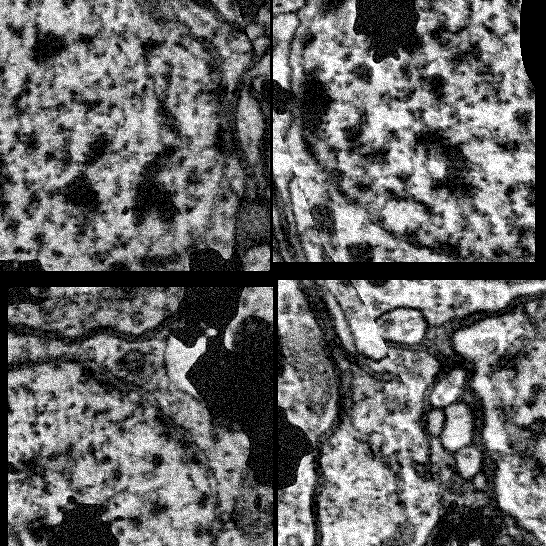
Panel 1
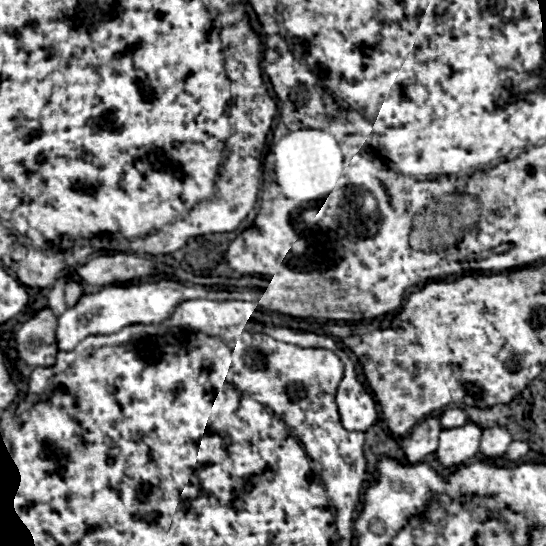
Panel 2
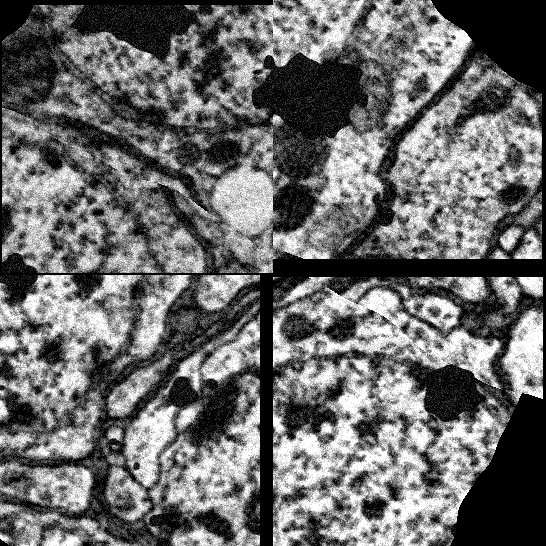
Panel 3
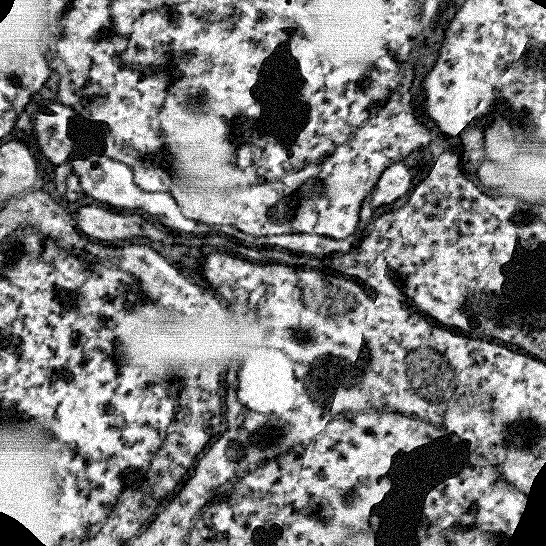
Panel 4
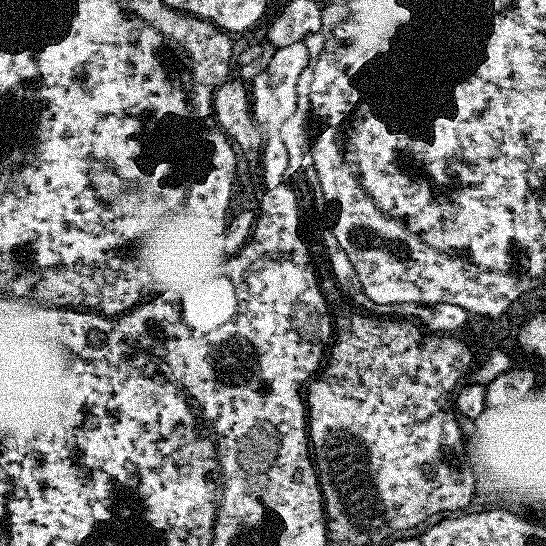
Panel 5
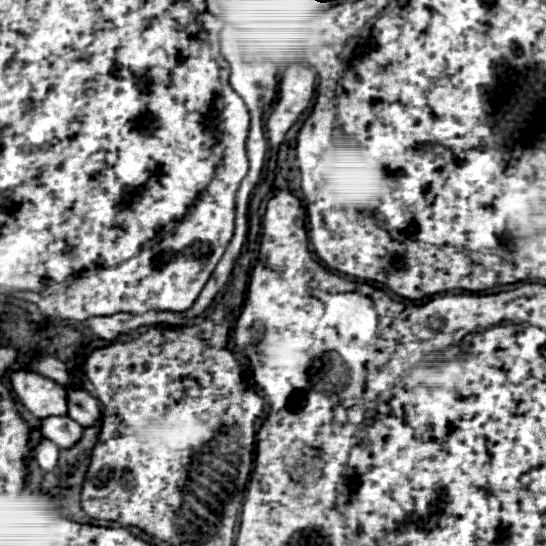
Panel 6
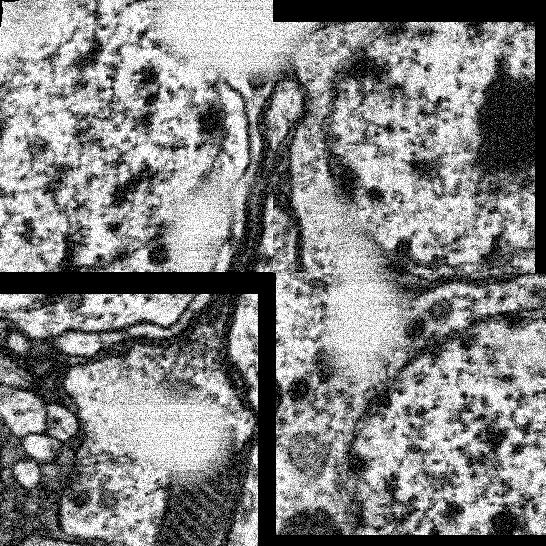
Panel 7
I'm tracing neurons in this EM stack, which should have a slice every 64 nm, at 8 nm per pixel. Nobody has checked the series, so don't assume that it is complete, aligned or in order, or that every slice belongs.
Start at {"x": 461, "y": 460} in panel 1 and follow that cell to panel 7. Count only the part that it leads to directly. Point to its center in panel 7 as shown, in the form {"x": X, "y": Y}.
{"x": 40, "y": 448}

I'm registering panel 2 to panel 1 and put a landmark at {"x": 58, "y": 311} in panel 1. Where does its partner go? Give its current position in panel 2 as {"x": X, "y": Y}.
{"x": 236, "y": 33}

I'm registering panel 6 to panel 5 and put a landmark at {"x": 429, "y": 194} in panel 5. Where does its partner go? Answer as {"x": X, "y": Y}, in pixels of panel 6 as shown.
{"x": 131, "y": 208}

